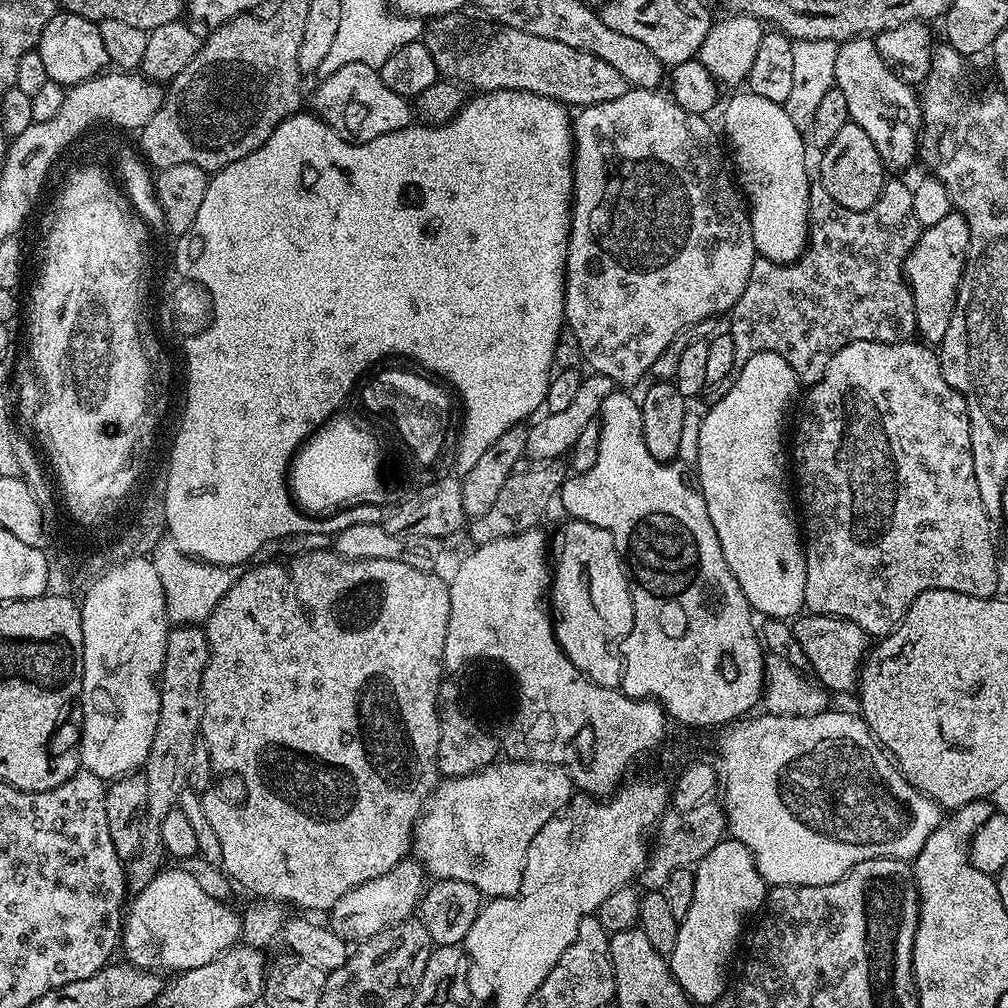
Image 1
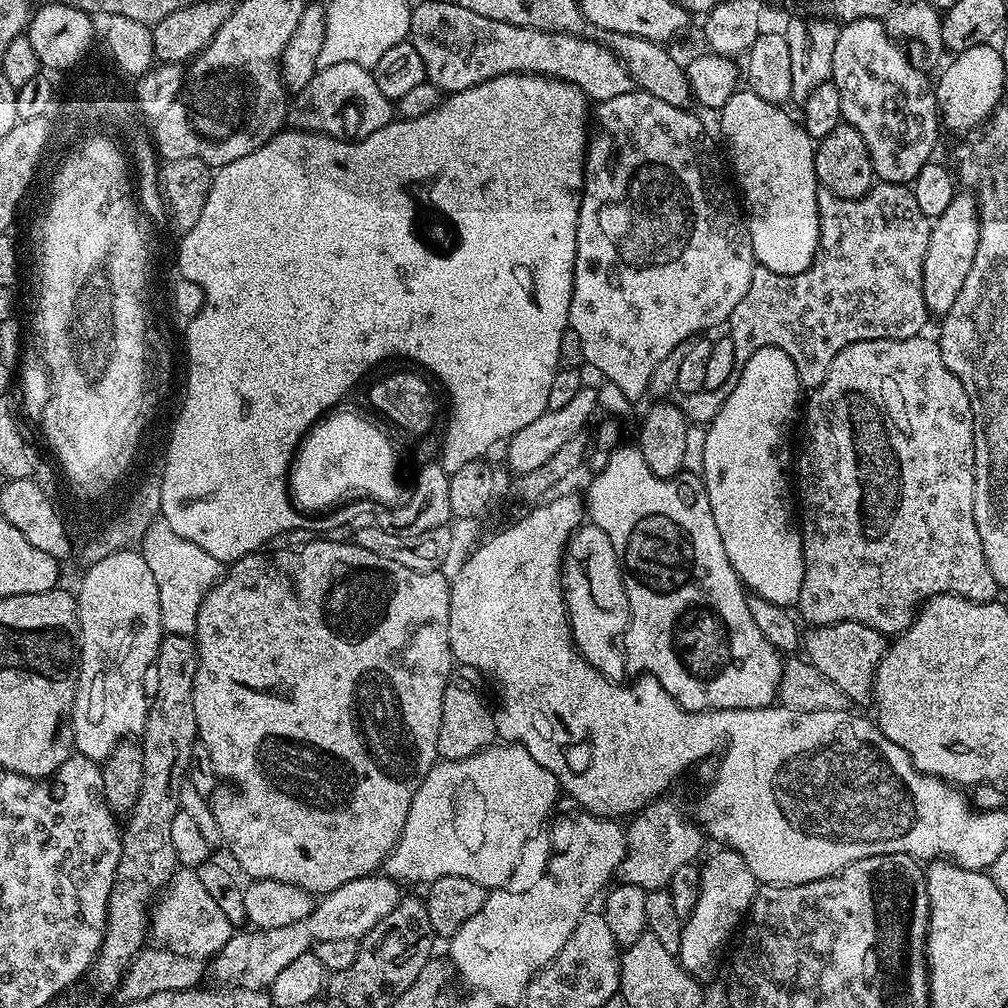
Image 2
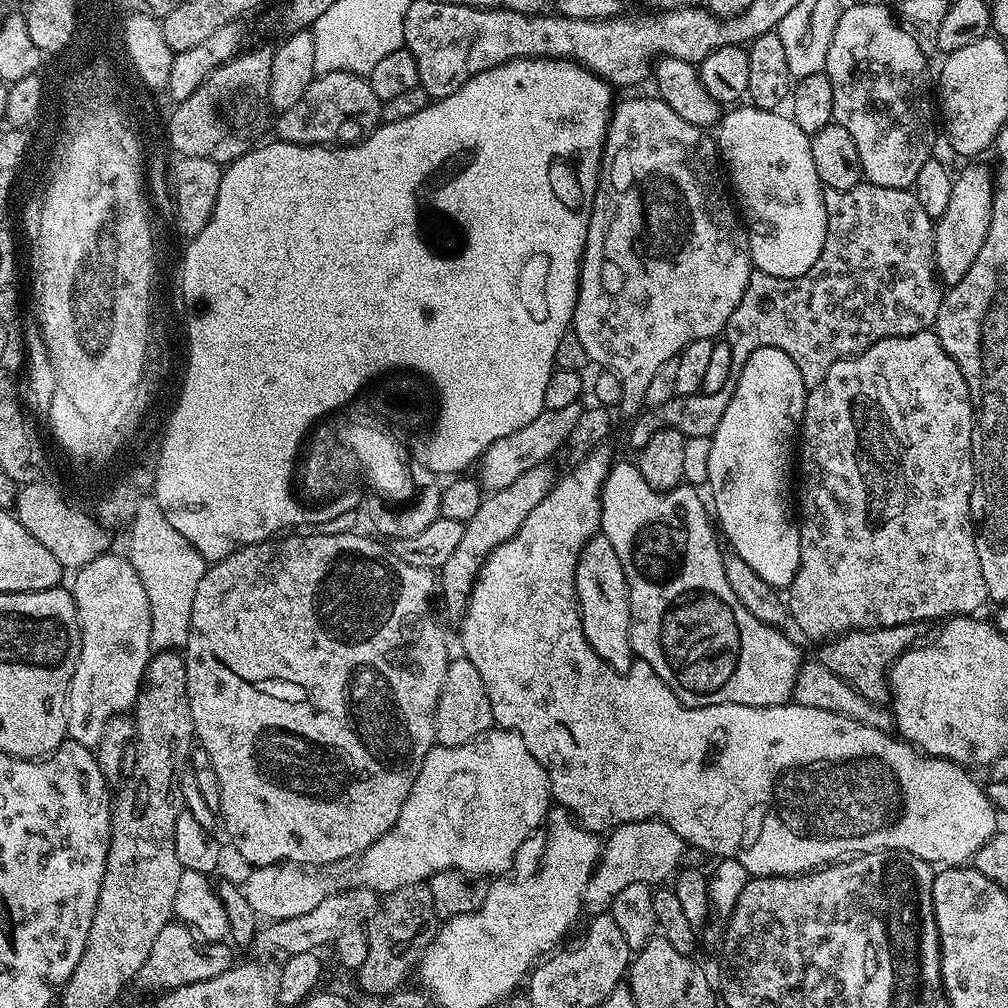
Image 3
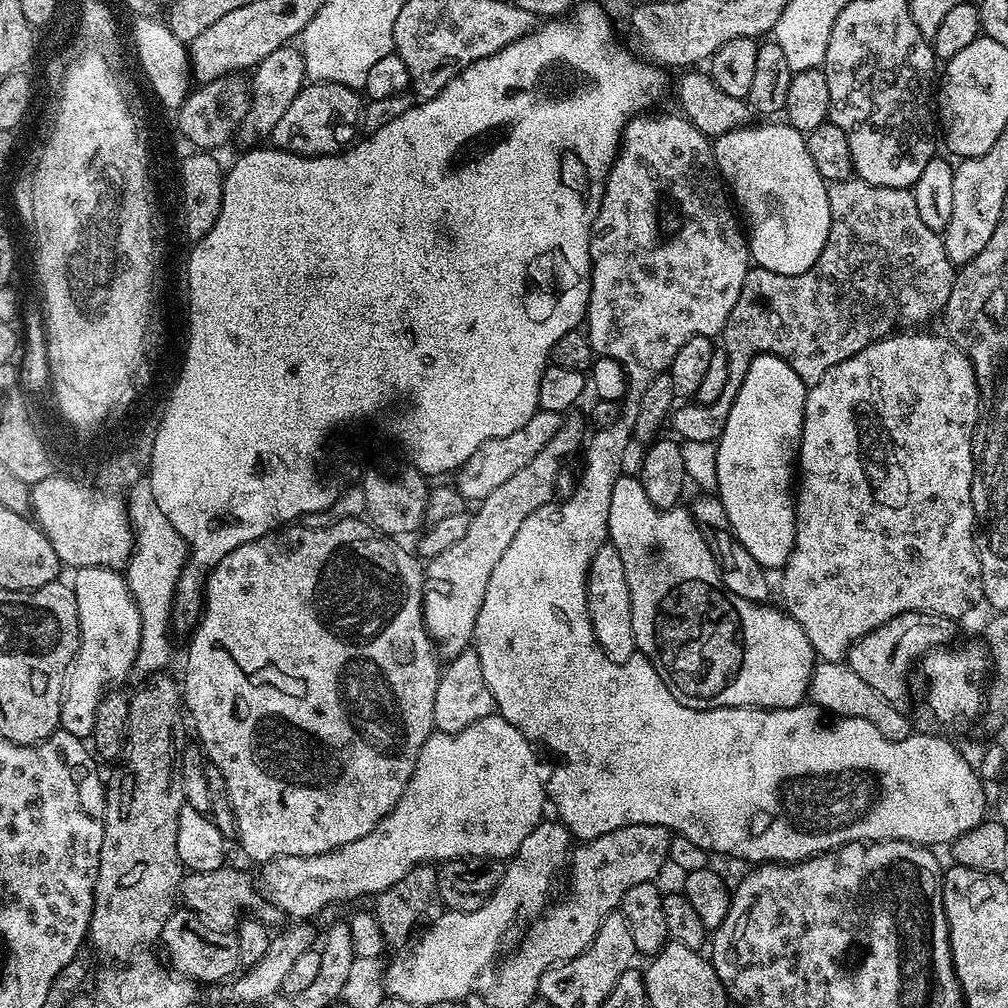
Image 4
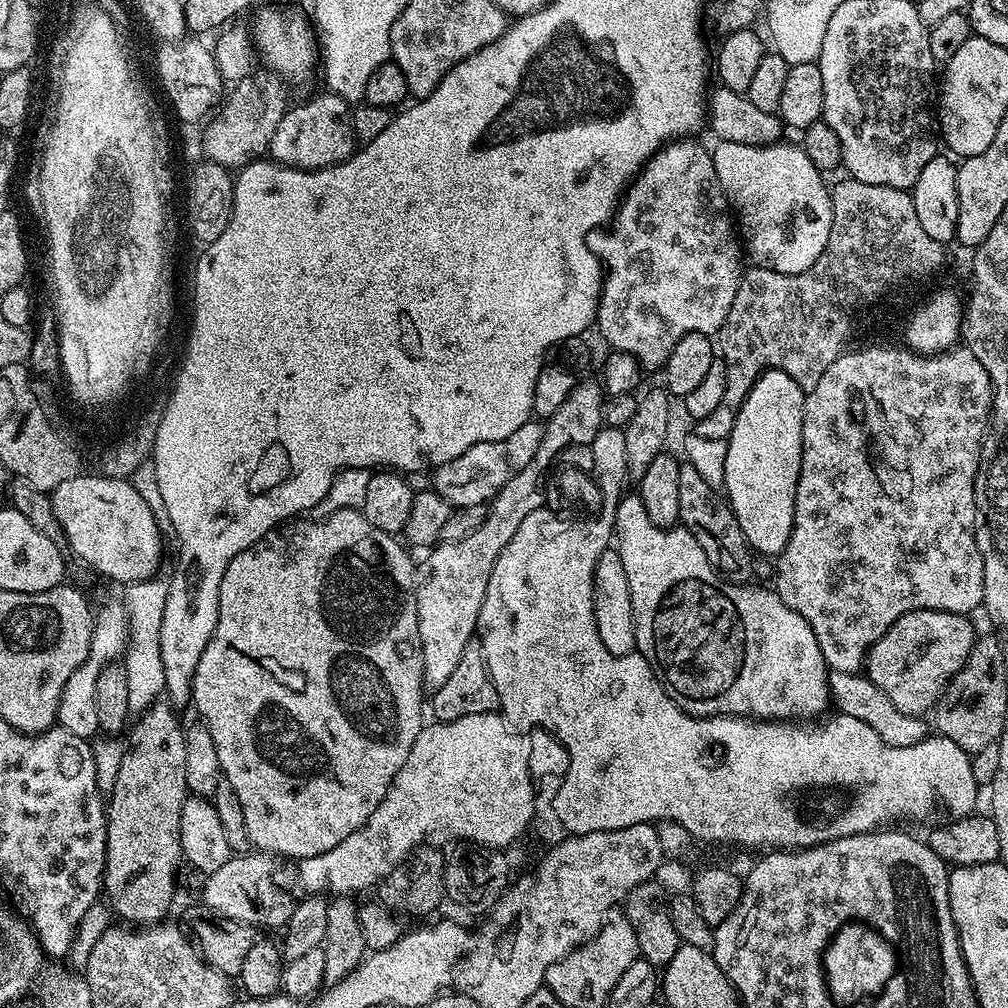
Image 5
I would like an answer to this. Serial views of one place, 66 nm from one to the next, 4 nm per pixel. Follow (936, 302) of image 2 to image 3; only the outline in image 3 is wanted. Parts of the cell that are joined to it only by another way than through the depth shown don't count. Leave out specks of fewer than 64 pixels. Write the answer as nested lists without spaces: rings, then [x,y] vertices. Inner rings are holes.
[[[972,162],[953,179],[950,190],[950,202],[946,205],[946,214],[942,214],[934,224],[934,258],[936,259],[936,275],[945,285],[951,286],[966,278],[966,270],[978,258],[978,250],[982,250],[982,242],[986,242],[986,234],[990,230],[990,214],[992,213],[992,186],[994,176],[982,165]]]

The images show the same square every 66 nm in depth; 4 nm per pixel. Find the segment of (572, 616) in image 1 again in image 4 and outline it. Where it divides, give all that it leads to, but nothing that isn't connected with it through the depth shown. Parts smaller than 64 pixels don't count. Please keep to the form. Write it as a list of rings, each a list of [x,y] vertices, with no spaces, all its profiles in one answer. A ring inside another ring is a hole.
[[[610,542],[603,544],[590,562],[588,609],[590,622],[594,626],[594,638],[598,638],[602,650],[610,659],[621,664],[631,656],[637,655],[638,649],[632,625],[630,586],[626,586],[626,566],[622,566],[622,558],[618,558],[618,550],[614,550]]]

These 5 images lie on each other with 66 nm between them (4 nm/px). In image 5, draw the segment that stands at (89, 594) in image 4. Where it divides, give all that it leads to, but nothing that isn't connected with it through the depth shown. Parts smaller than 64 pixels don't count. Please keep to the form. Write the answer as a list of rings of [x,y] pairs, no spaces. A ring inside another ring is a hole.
[[[123,603],[104,604],[100,609],[97,607],[94,616],[96,621],[92,626],[92,645],[88,656],[84,659],[84,665],[70,674],[56,711],[59,727],[85,738],[97,735],[100,726],[98,714],[94,710],[94,686],[98,674],[109,664],[119,661],[128,647],[128,614],[124,611]]]

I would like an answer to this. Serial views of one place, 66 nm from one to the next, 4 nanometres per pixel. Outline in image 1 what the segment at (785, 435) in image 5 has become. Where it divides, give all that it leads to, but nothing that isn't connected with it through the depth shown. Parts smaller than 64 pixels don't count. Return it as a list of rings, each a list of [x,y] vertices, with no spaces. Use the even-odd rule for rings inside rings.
[[[759,352],[749,358],[739,368],[735,373],[734,379],[727,385],[727,388],[728,393],[708,413],[705,411],[702,416],[701,434],[698,437],[698,458],[694,465],[694,471],[700,475],[698,487],[704,496],[706,510],[710,510],[710,522],[714,522],[714,534],[718,534],[718,542],[722,546],[722,554],[726,558],[726,566],[730,566],[734,578],[738,578],[738,586],[742,586],[742,594],[746,594],[748,605],[759,615],[761,612],[761,617],[788,620],[789,618],[801,615],[804,608],[804,595],[806,594],[804,541],[802,539],[802,528],[798,523],[798,512],[794,507],[794,496],[790,491],[790,452],[786,444],[784,448],[784,423],[788,420],[788,407],[791,406],[792,399],[796,396],[798,381],[794,370],[790,366],[790,362],[786,362],[786,358],[782,358],[773,352]]]

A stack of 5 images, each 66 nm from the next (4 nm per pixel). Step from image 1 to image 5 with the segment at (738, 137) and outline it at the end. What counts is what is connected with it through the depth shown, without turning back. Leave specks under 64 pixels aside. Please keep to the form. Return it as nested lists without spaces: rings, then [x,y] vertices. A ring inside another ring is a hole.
[[[722,140],[715,145],[717,148],[711,149],[711,154],[714,174],[718,174],[718,182],[742,229],[747,255],[749,252],[759,267],[769,268],[778,274],[802,274],[802,270],[814,266],[818,254],[822,254],[826,246],[826,238],[830,238],[832,193],[829,185],[824,185],[825,177],[816,169],[814,162],[806,158],[803,147],[799,143],[784,143],[762,145]]]

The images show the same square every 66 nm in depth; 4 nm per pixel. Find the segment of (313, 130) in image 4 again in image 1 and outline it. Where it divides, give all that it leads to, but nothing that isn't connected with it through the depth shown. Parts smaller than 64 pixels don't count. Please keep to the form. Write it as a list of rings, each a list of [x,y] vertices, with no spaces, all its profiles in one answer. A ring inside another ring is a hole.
[[[352,62],[325,75],[312,92],[311,111],[326,121],[343,140],[353,142],[361,139],[356,123],[364,116],[365,141],[378,138],[382,134],[390,134],[399,128],[407,128],[413,123],[414,108],[405,97],[394,94],[386,82],[382,82],[379,71],[360,62]]]

